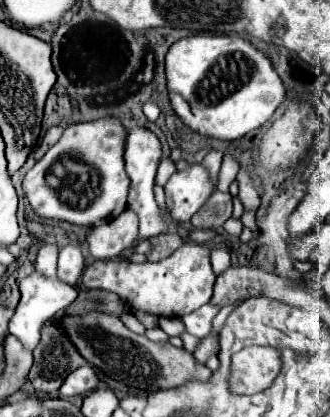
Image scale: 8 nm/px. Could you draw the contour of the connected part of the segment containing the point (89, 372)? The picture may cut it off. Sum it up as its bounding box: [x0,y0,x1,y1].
[59,365,99,397]

